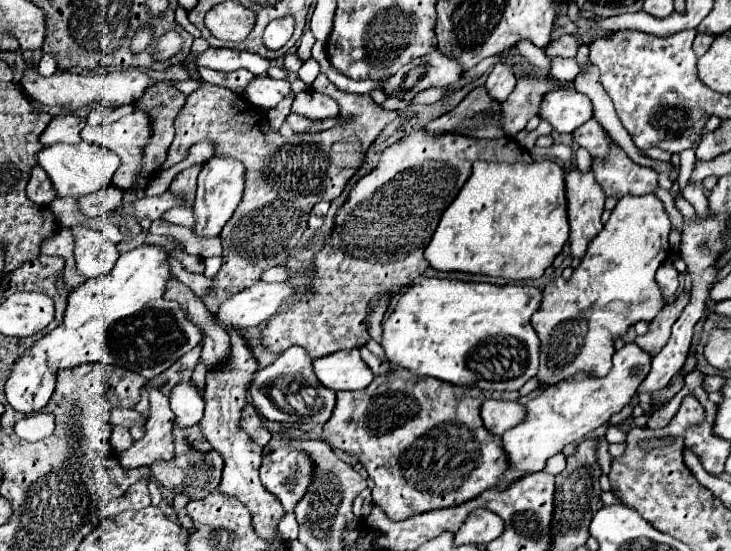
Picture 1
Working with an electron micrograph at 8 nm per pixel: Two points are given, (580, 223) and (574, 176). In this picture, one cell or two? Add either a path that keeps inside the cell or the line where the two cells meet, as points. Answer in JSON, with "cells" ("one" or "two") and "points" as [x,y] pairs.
{"cells":"one","points":[[574,200]]}

